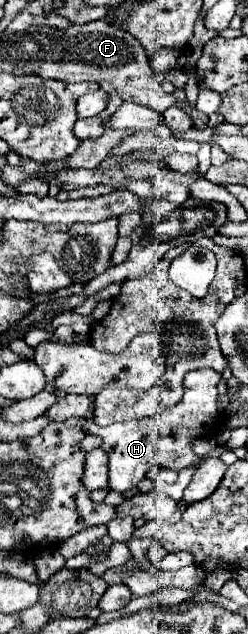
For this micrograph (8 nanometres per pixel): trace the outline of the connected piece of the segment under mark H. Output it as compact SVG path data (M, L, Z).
M196 369L192 371L186 379L184 379L184 397L182 401L170 409L170 411L162 411L154 417L140 417L140 419L130 419L130 421L122 421L122 423L114 423L114 425L106 425L100 427L96 425L92 419L82 419L82 429L86 435L96 435L102 439L102 449L110 459L110 479L108 479L108 487L120 493L126 493L130 489L136 489L138 483L146 477L146 471L154 465L162 465L174 471L182 471L190 465L194 465L198 461L198 455L192 451L190 443L196 437L214 437L220 431L220 411L218 411L218 389L216 385L220 383L222 375L216 373L214 369Z

